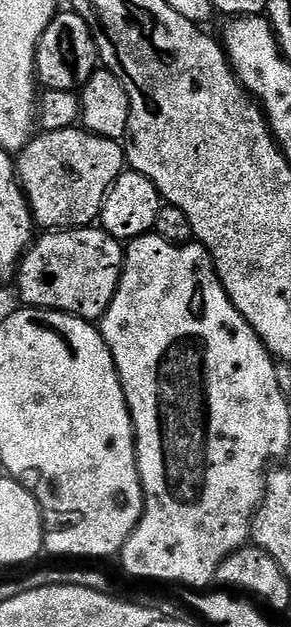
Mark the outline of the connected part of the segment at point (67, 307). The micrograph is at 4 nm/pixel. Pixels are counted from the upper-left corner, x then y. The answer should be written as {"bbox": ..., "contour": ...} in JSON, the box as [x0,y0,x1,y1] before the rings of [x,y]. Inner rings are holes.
{"bbox":[17,227,124,323],"contour":[[[101,227],[47,231],[34,238],[17,266],[24,306],[55,309],[95,323],[105,316],[123,274],[124,246]]]}

